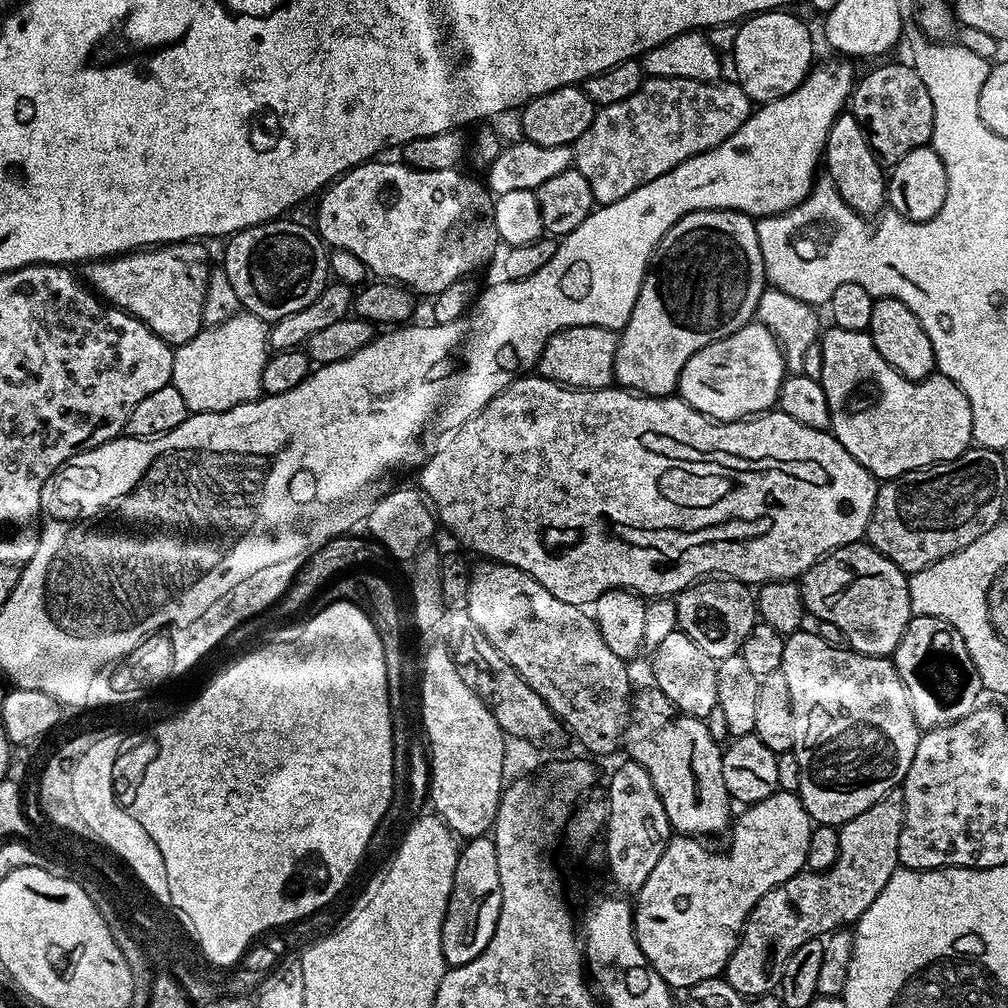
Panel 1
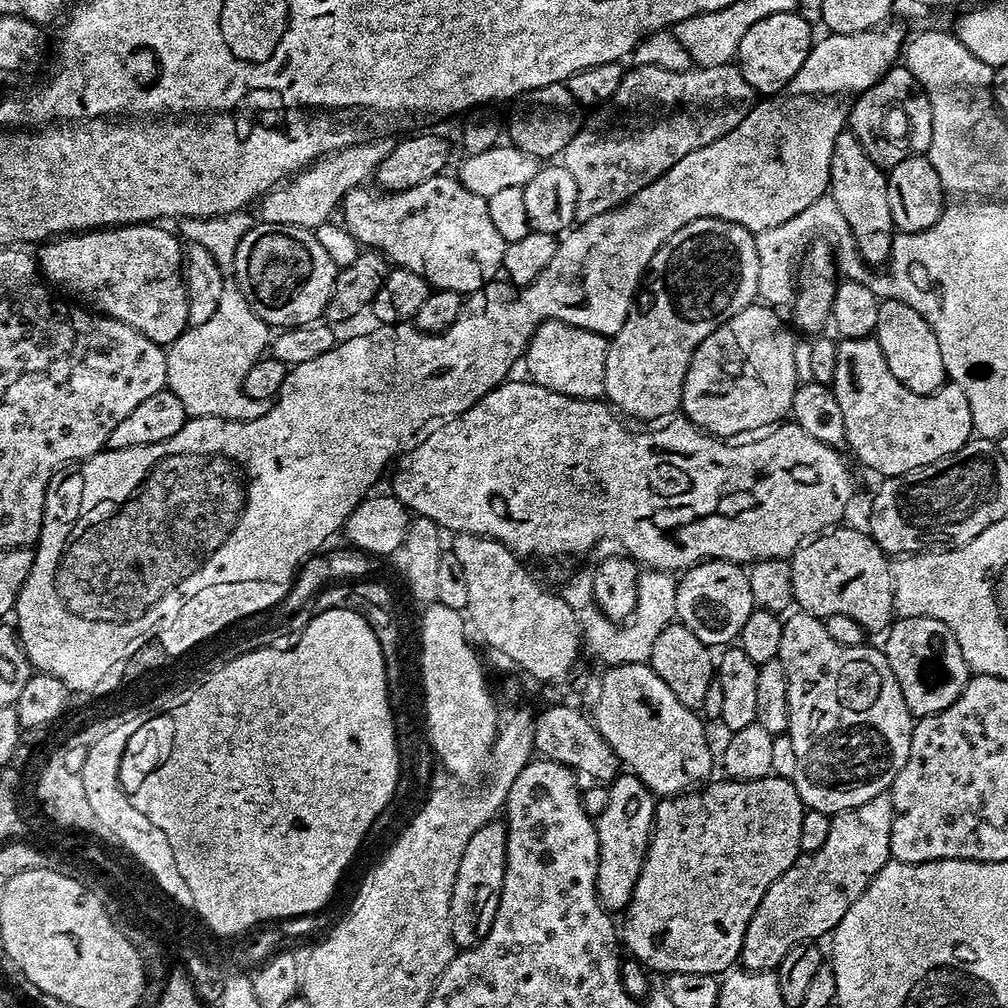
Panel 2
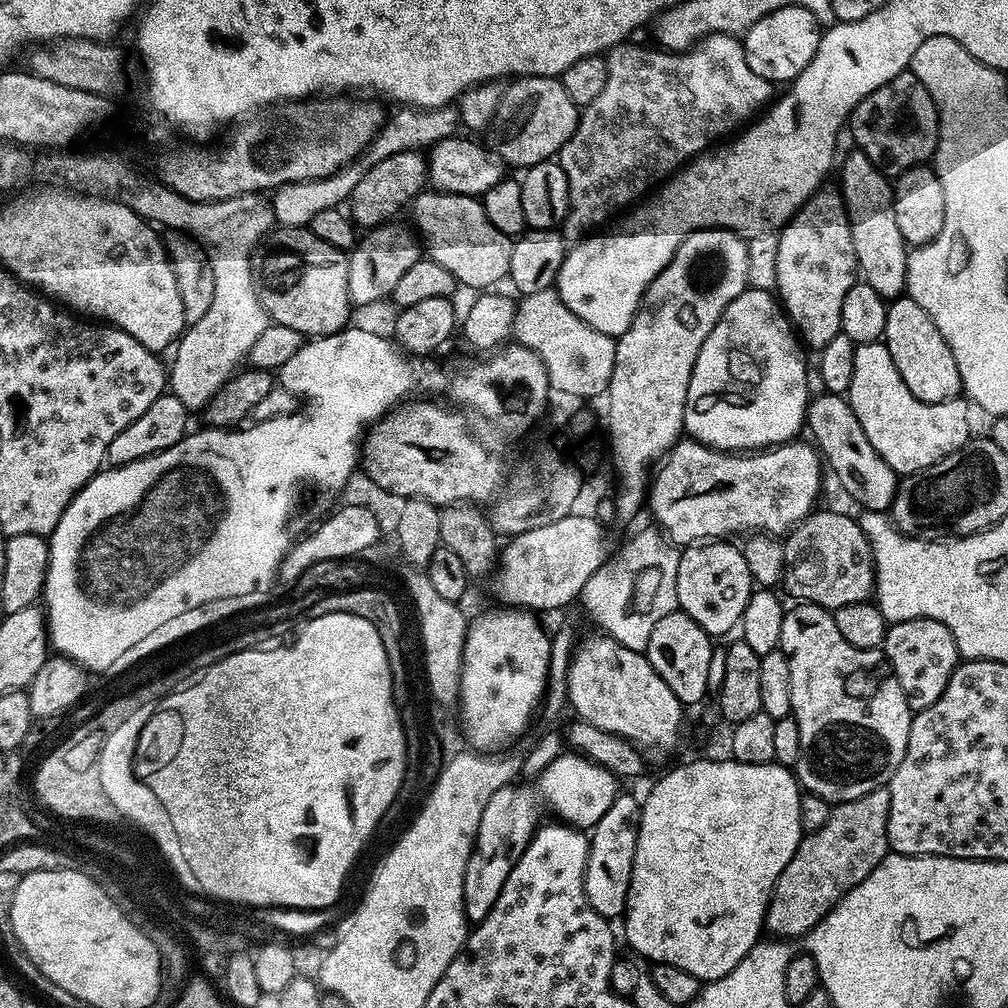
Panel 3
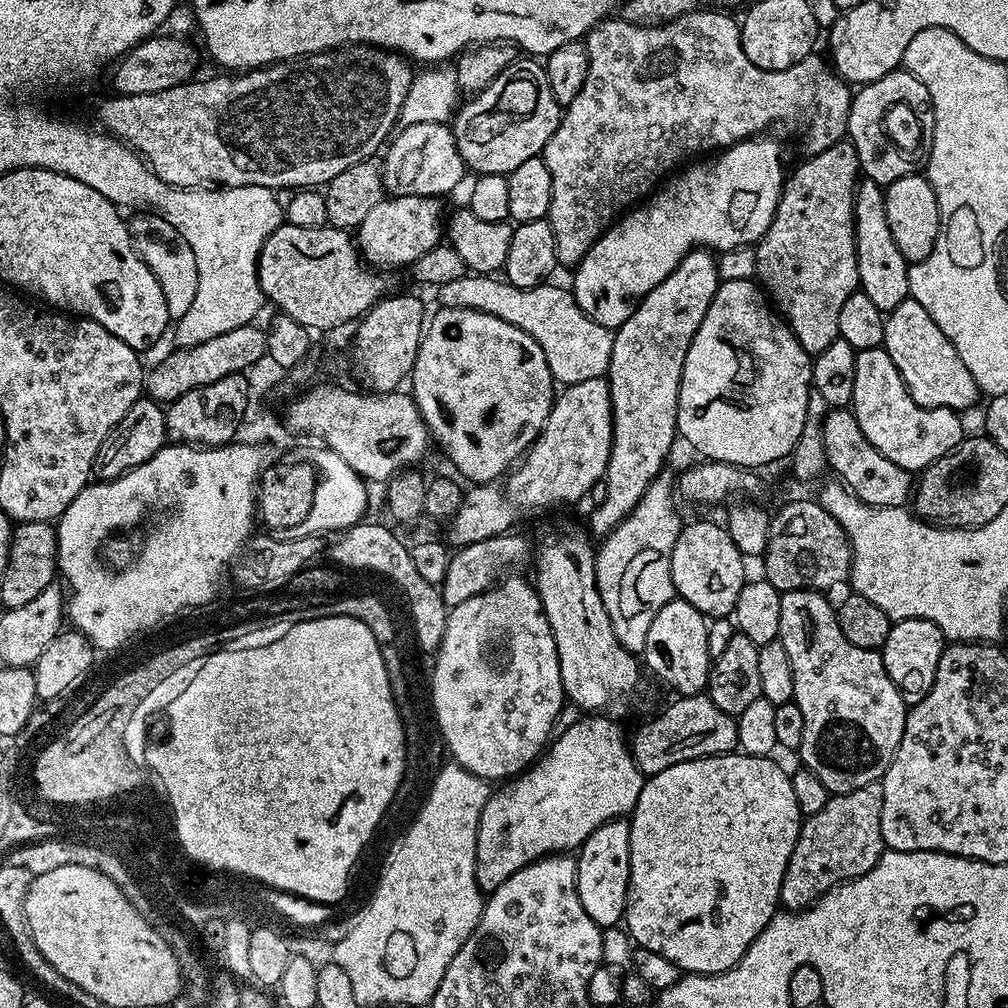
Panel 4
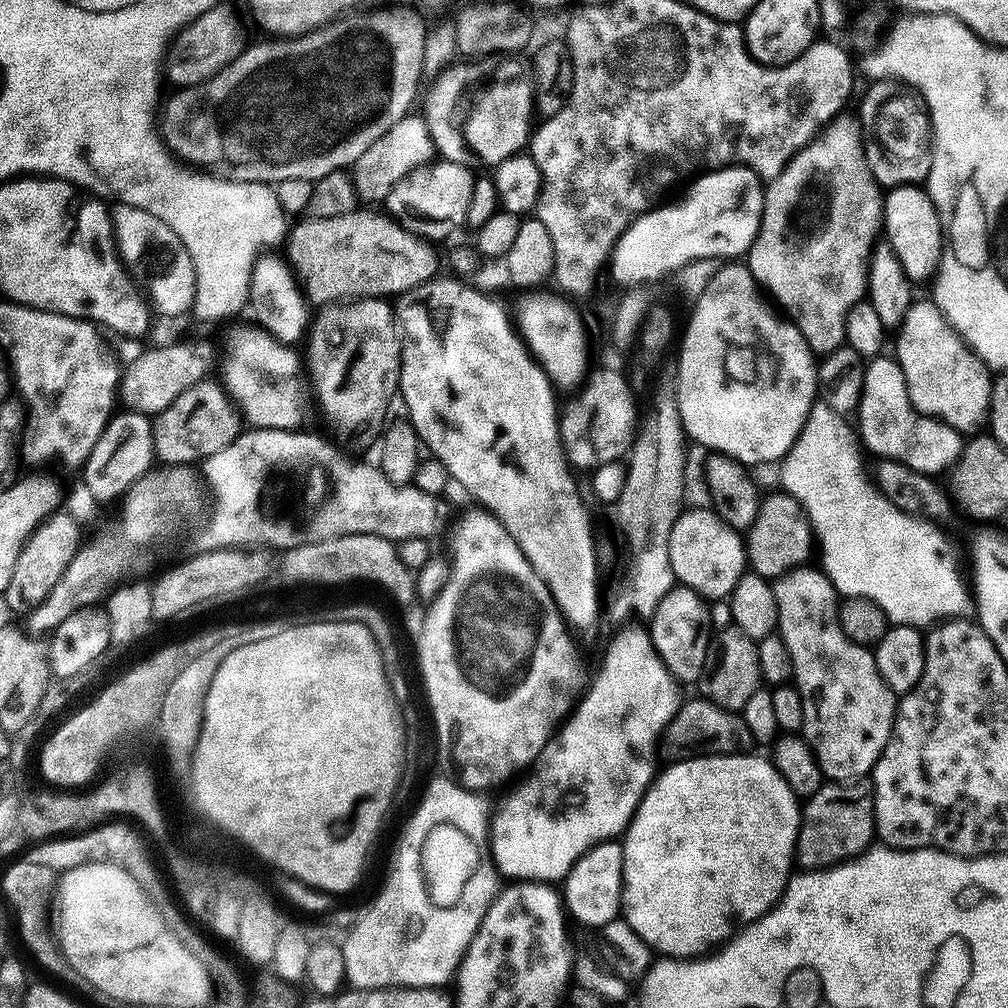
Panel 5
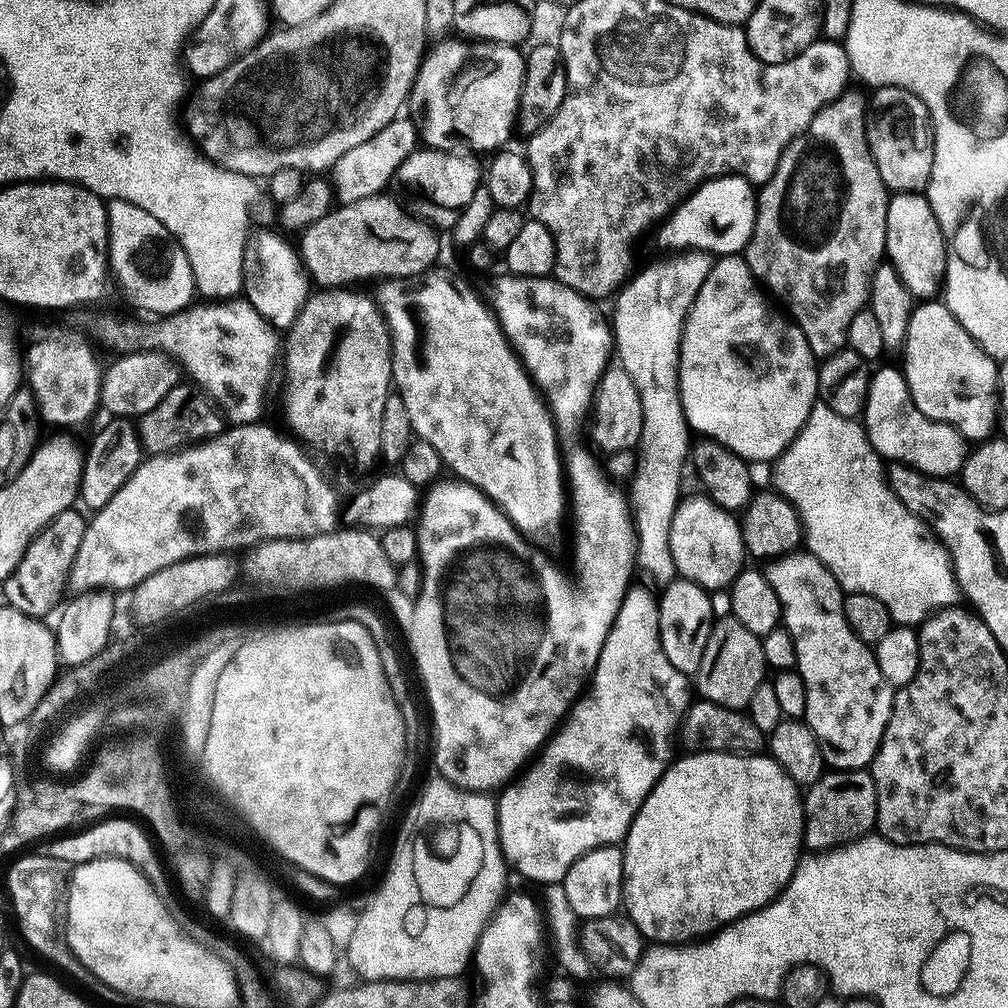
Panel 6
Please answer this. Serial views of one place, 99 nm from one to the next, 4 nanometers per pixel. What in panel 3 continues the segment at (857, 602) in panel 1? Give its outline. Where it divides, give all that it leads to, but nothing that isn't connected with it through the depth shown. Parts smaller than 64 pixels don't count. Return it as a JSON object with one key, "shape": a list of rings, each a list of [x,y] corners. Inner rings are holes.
{"shape":[[[813,510],[787,533],[783,541],[782,588],[793,596],[793,601],[817,604],[829,610],[868,600],[874,592],[876,569],[872,562],[872,547],[860,528],[859,519],[851,520],[840,512],[820,511]]]}

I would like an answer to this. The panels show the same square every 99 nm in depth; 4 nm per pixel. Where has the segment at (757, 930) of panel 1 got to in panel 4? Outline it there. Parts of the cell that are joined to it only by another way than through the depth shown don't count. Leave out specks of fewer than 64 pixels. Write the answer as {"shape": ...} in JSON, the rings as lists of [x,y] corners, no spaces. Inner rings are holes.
{"shape":[[[882,783],[829,795],[826,806],[800,825],[800,833],[782,878],[780,904],[790,912],[811,908],[831,888],[847,880],[857,880],[869,872],[885,850],[882,838]]]}

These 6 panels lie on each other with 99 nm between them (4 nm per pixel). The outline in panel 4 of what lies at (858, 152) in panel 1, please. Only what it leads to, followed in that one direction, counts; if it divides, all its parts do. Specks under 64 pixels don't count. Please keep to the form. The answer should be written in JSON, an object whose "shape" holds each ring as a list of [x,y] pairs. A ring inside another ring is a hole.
{"shape":[[[864,178],[859,181],[856,190],[856,205],[854,218],[856,219],[856,261],[858,262],[859,291],[866,294],[866,298],[874,301],[874,306],[882,313],[890,313],[898,307],[903,300],[909,299],[908,269],[910,267],[904,259],[902,250],[898,250],[898,242],[894,242],[894,234],[890,234],[890,222],[886,222],[886,202],[884,201],[885,189],[875,184],[873,180]]]}

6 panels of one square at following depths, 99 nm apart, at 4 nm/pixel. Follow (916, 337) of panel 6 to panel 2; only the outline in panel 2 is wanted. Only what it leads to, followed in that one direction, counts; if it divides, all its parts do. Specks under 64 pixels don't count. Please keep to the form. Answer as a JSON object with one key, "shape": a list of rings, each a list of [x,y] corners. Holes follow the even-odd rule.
{"shape":[[[885,299],[880,306],[874,339],[886,358],[886,366],[890,366],[890,374],[894,374],[902,386],[923,396],[944,387],[948,380],[948,365],[943,362],[942,346],[918,310],[906,306],[901,300]]]}

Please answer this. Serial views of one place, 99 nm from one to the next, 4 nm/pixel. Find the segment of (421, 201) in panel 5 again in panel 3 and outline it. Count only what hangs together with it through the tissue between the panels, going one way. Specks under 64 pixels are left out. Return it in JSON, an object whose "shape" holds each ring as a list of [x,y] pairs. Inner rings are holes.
{"shape":[[[396,222],[385,223],[383,226],[371,229],[364,236],[361,235],[355,247],[347,253],[346,286],[348,299],[353,305],[376,304],[383,296],[384,299],[391,297],[394,285],[398,282],[398,278],[402,278],[403,271],[421,259],[422,252],[413,233],[403,232],[398,225],[392,223]]]}

